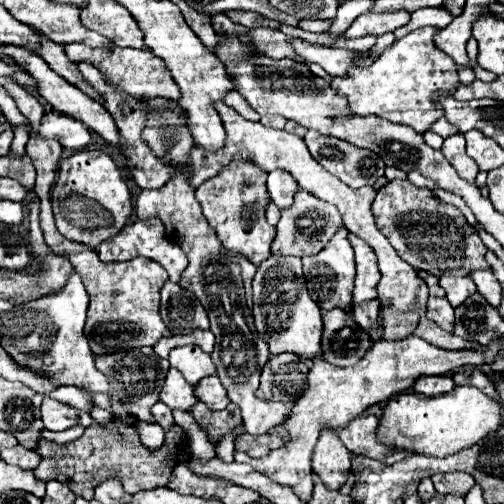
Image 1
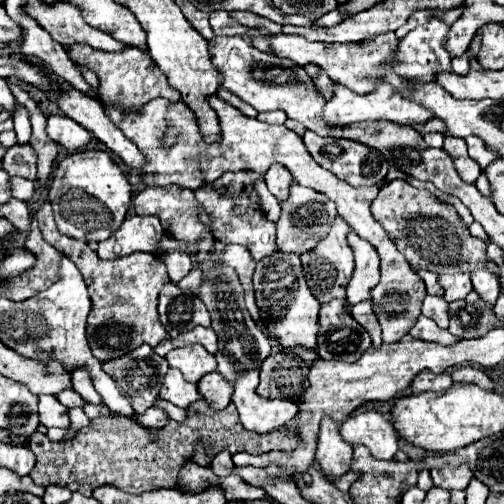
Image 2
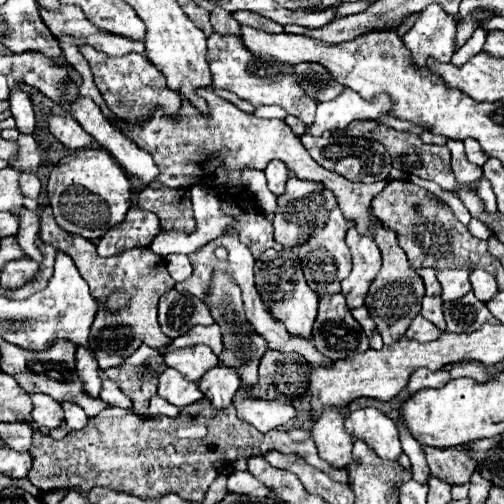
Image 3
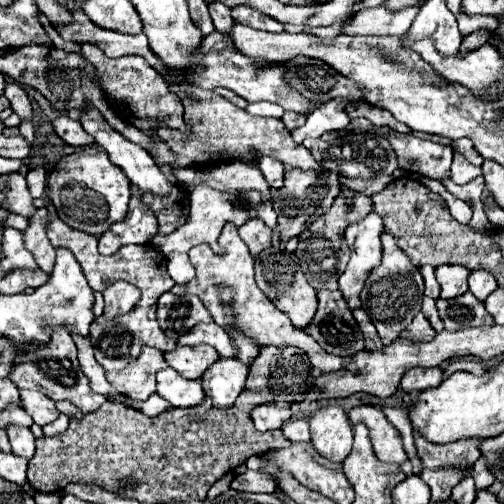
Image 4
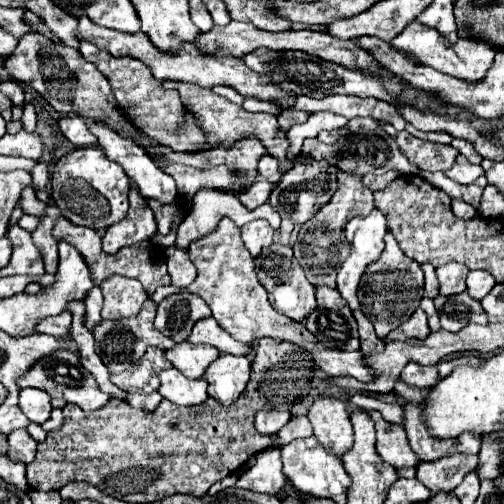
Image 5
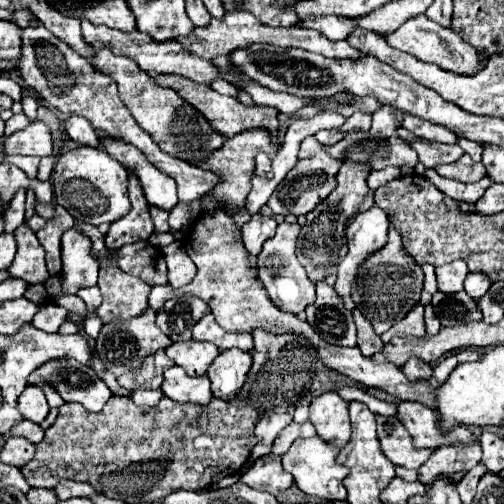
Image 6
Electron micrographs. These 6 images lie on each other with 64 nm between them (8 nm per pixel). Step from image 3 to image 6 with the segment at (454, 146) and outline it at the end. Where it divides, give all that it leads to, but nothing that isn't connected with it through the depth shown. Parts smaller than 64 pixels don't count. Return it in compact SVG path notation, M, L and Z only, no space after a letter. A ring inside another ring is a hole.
M462 156L454 164L440 166L440 168L436 168L436 172L444 178L452 178L458 182L476 182L486 176L482 162L472 162L470 156Z

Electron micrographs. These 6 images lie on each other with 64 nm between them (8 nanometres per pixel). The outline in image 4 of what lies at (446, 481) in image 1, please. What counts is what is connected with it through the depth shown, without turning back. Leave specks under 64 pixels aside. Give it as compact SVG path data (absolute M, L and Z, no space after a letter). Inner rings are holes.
M414 432L414 442L418 448L418 456L422 458L424 466L430 470L432 468L434 470L440 470L440 468L468 470L480 458L480 452L474 440L460 440L454 444L432 444Z

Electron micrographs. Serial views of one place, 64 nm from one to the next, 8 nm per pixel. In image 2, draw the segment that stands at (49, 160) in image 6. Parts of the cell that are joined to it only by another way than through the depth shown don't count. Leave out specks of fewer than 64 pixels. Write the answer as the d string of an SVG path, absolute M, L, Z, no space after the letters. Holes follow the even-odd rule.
M14 176L14 178L10 180L10 192L12 192L14 198L28 202L28 200L32 198L32 194L36 192L36 182L30 182L30 180L26 180L26 178Z

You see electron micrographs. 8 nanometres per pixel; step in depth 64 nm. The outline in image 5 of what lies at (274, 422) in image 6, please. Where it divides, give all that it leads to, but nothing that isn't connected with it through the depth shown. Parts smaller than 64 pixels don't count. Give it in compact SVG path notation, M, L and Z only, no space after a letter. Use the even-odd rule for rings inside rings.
M260 410L256 412L256 430L260 434L276 434L288 420L290 412L280 412L280 410Z

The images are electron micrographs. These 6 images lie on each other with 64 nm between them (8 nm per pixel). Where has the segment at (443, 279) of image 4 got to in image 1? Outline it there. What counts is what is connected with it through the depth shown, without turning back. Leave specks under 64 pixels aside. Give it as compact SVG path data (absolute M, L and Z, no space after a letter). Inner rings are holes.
M442 276L440 286L446 290L446 298L454 308L476 292L476 284L470 276Z

